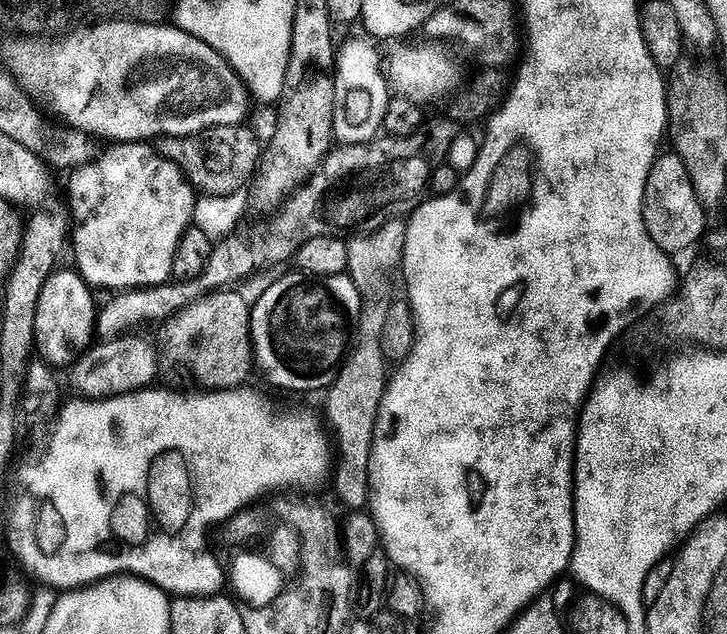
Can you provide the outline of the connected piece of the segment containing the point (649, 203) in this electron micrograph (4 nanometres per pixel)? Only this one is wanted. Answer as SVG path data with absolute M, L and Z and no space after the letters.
M661 155L649 170L640 204L644 232L664 254L686 251L691 244L696 244L699 240L701 243L706 232L703 206L699 204L684 163L678 155L669 155Z

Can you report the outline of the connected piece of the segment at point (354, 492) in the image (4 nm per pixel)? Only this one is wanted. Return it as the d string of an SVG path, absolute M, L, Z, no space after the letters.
M360 344L360 352L355 353L356 356L349 351L347 357L351 358L352 364L345 360L336 374L336 380L331 385L336 392L330 387L327 389L327 393L332 396L332 416L327 419L327 423L336 420L336 424L340 424L340 431L334 434L335 439L340 442L340 460L338 456L338 467L334 472L336 492L348 510L363 510L362 508L369 507L372 495L368 475L372 457L372 435L376 429L380 402L390 379L390 368L384 365L386 352L376 352L372 344Z

